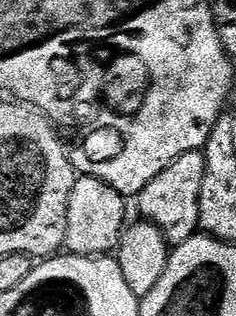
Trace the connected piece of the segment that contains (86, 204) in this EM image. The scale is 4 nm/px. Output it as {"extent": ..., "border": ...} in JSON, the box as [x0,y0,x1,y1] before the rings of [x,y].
{"extent":[64,175,126,257],"border":[[[83,175],[77,176],[74,187],[70,191],[70,207],[66,211],[66,239],[64,249],[73,257],[103,257],[111,254],[119,246],[120,237],[124,234],[124,205],[126,199],[110,183],[102,183],[102,179],[94,179]]]}

